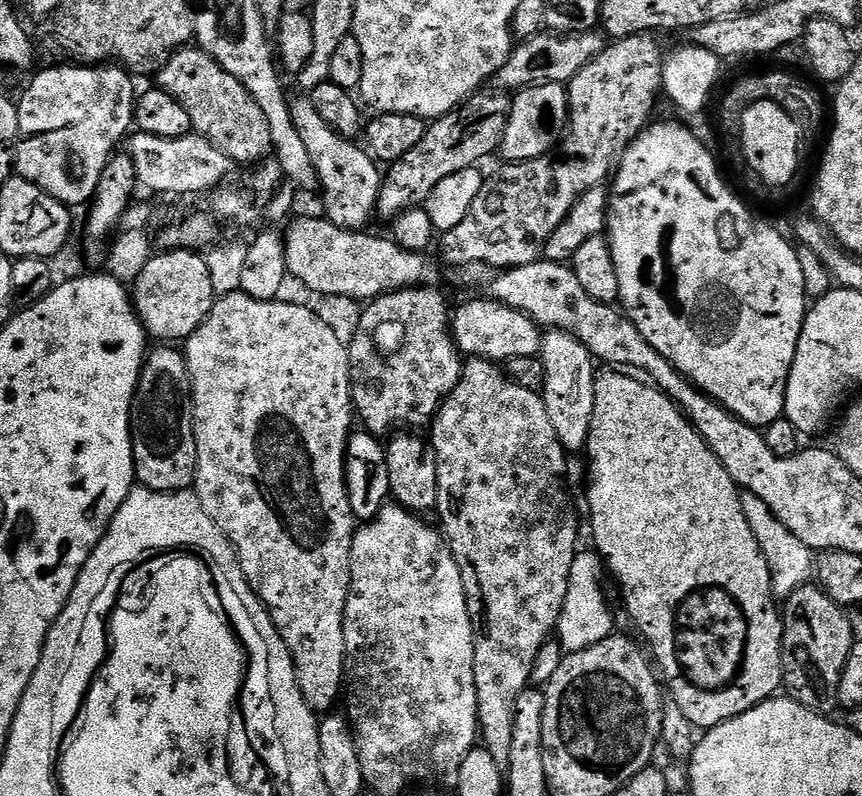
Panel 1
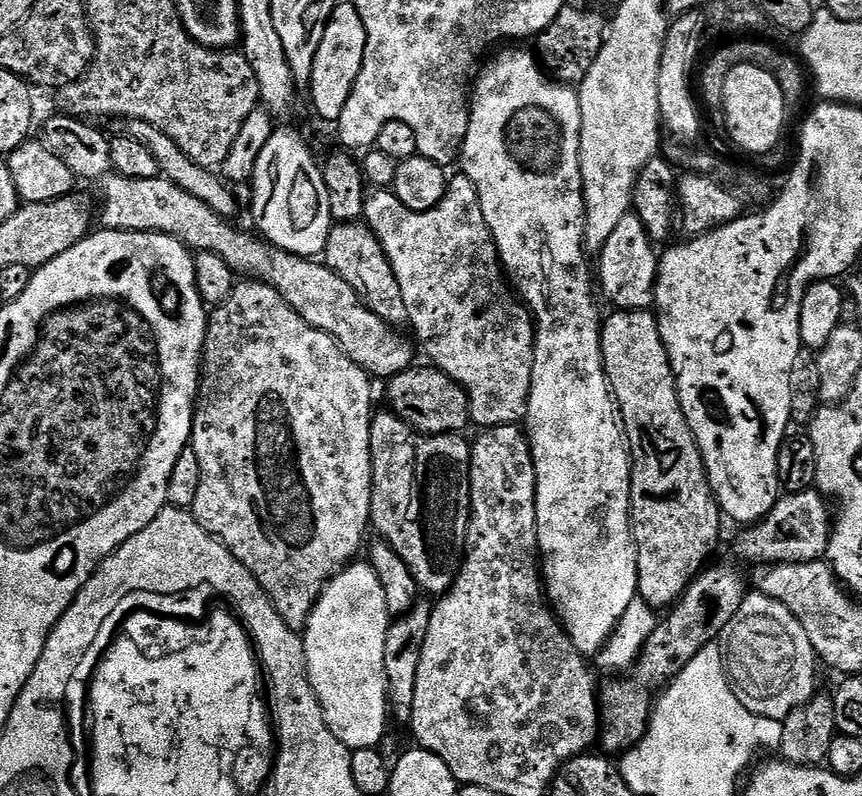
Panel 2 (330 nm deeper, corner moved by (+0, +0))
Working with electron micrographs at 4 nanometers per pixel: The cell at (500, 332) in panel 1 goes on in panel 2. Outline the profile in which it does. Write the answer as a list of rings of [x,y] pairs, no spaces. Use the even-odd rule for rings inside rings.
[[[109,174],[99,181],[98,188],[100,188],[98,220],[99,223],[100,220],[104,223],[101,225],[105,229],[114,232],[161,232],[167,236],[173,236],[175,240],[181,240],[189,250],[216,252],[222,258],[226,258],[228,265],[236,271],[237,277],[258,280],[260,283],[269,284],[274,290],[278,290],[278,294],[282,294],[285,302],[302,319],[310,322],[310,326],[334,337],[340,343],[342,351],[362,371],[377,381],[380,379],[381,382],[387,382],[394,374],[413,367],[412,344],[400,333],[403,331],[397,330],[382,318],[378,318],[378,314],[374,314],[365,306],[360,295],[354,290],[354,286],[350,286],[350,282],[346,282],[337,272],[330,270],[327,264],[317,262],[307,256],[295,256],[286,250],[276,248],[251,231],[248,233],[243,232],[240,228],[235,228],[231,219],[219,216],[214,210],[210,210],[210,206],[206,206],[206,202],[194,198],[194,194],[186,194],[186,190],[182,190],[174,182],[164,179],[163,175],[154,178],[126,178]]]

